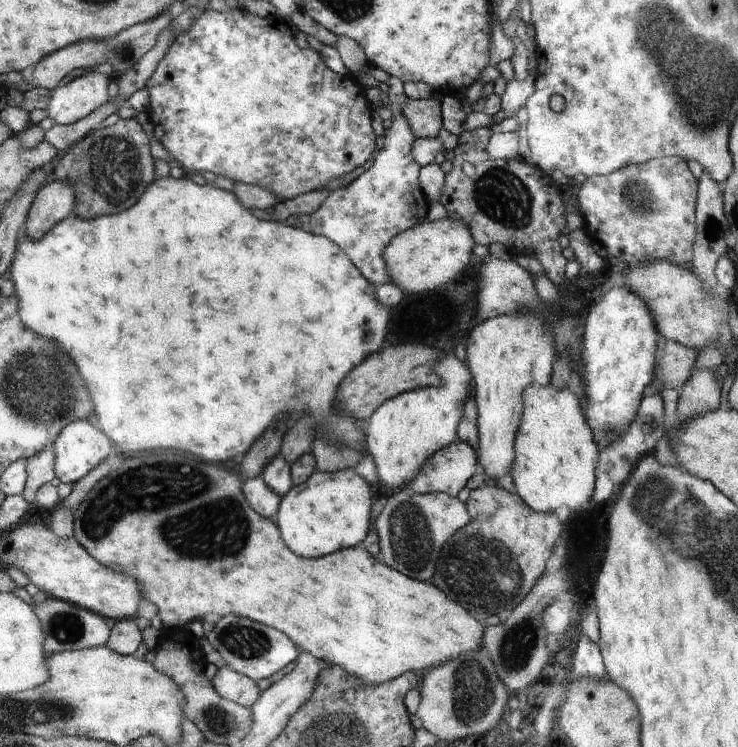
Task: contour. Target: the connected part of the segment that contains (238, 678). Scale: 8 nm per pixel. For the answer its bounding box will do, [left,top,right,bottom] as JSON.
[211,666,260,709]

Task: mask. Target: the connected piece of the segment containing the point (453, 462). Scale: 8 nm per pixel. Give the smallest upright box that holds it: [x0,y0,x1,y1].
[405,440,479,497]

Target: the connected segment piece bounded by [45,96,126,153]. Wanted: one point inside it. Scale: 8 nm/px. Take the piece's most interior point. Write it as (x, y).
(61, 137)

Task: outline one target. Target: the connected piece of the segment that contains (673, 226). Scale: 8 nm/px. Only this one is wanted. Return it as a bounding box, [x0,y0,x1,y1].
[576,156,697,268]

